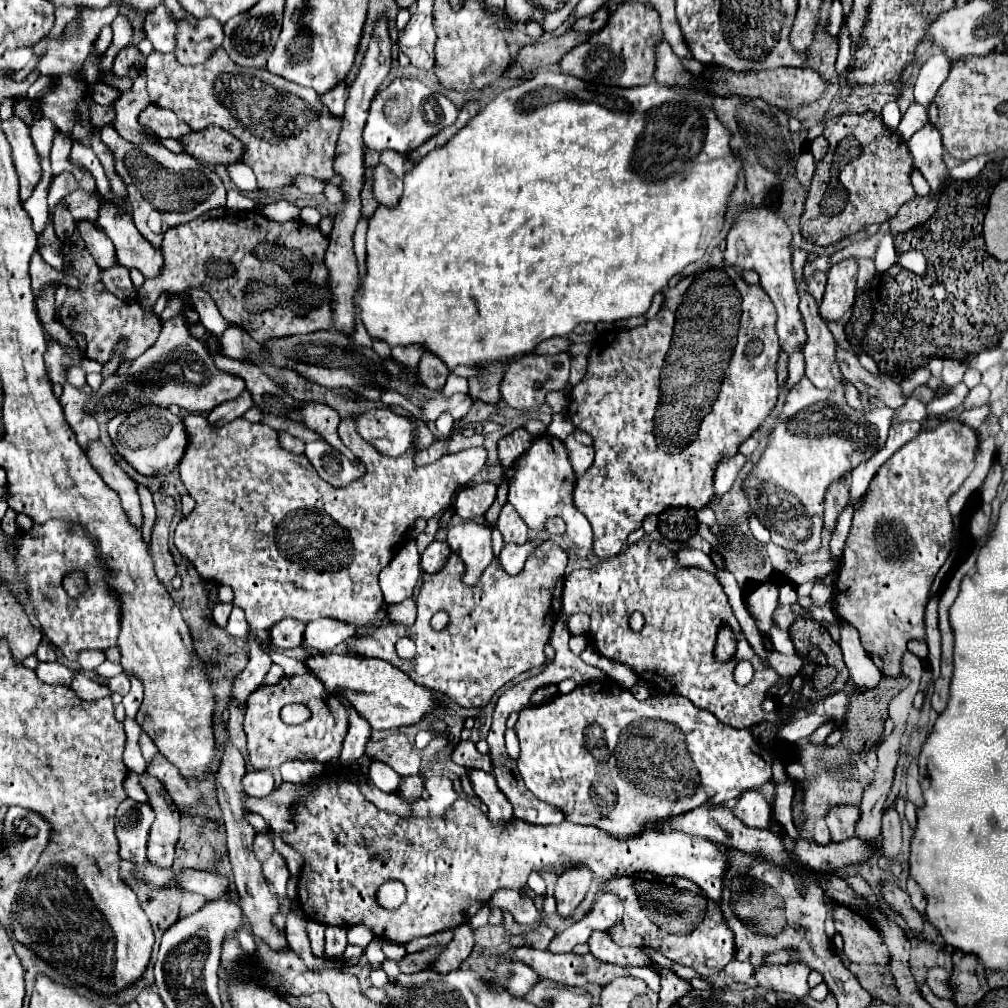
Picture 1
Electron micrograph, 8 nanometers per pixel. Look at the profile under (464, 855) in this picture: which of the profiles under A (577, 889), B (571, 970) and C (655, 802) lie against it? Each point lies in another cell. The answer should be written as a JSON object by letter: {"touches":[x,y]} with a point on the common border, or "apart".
{"A":{"touches":[583,866]},"B":"apart","C":{"touches":[605,829]}}

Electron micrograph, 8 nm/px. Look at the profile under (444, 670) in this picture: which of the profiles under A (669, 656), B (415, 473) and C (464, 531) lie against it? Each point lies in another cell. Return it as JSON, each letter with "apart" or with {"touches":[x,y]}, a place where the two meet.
{"A":{"touches":[561,591]},"B":{"touches":[368,631]},"C":{"touches":[465,570]}}

